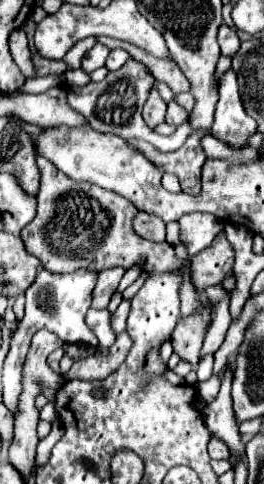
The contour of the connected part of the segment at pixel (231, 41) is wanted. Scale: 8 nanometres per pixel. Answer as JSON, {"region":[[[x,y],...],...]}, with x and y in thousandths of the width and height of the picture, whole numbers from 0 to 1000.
{"region":[[[845,50],[830,58],[830,95],[837,95],[837,112],[845,116],[883,116],[898,103],[905,103],[905,91],[913,83],[898,79],[898,66],[883,58],[867,58],[860,50]]]}

